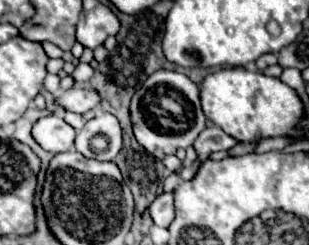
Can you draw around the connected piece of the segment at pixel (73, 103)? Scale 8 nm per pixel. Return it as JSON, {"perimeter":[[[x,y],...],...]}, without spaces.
{"perimeter":[[[72,86],[70,90],[60,92],[60,96],[56,96],[56,102],[70,112],[84,114],[88,110],[94,110],[100,104],[100,94],[96,90],[90,90],[90,88]]]}

